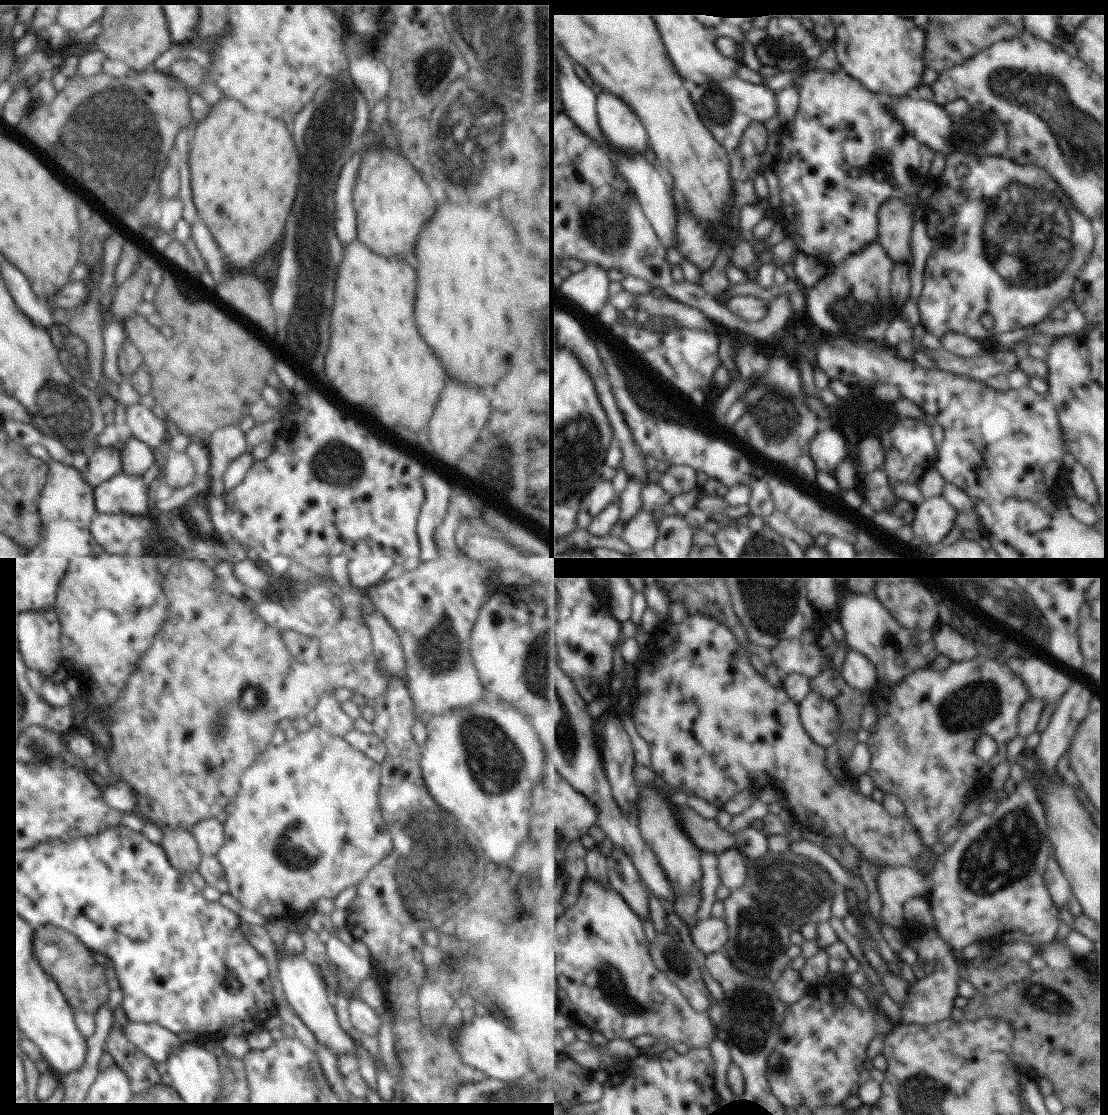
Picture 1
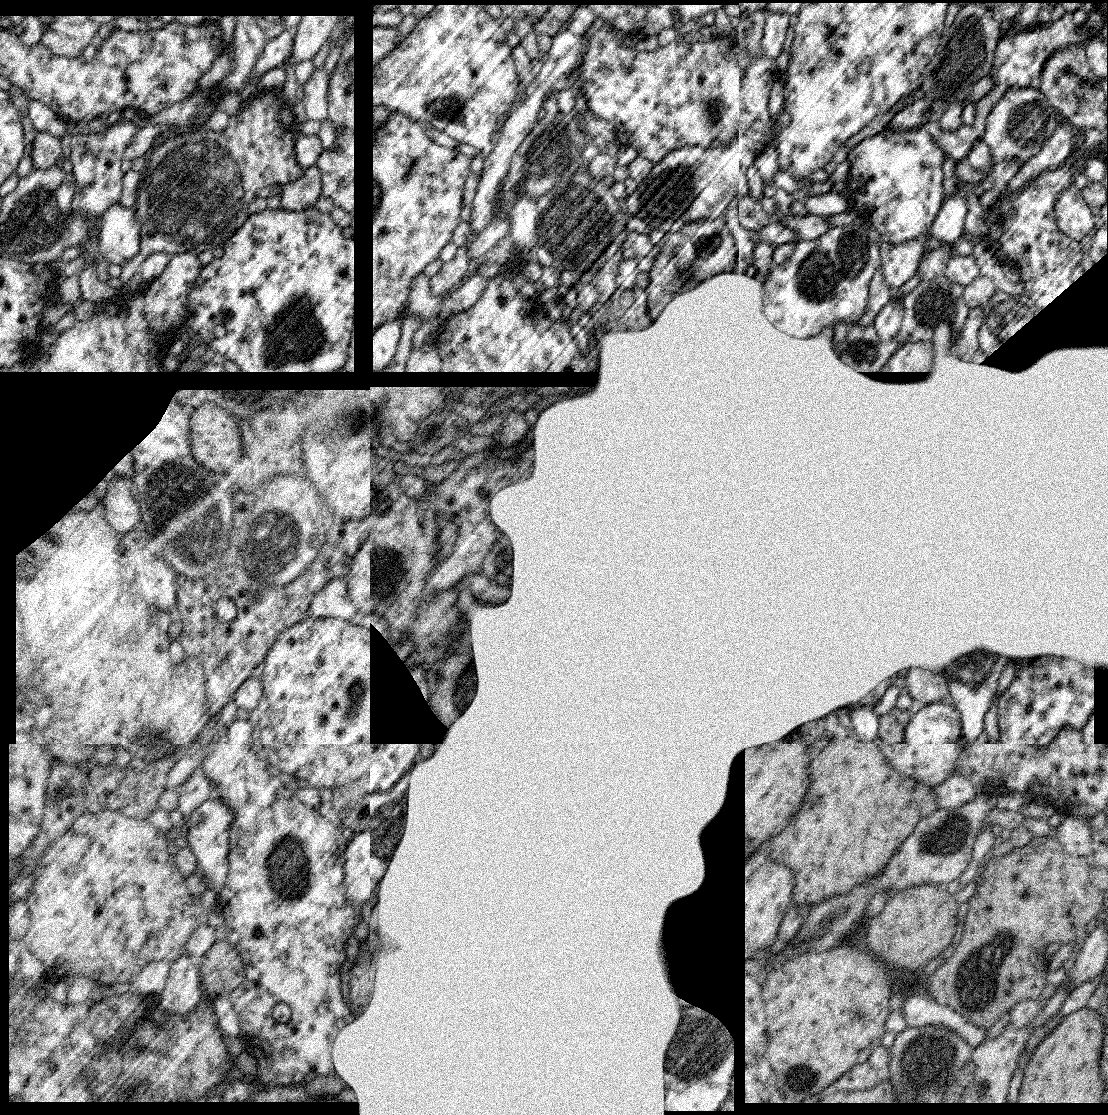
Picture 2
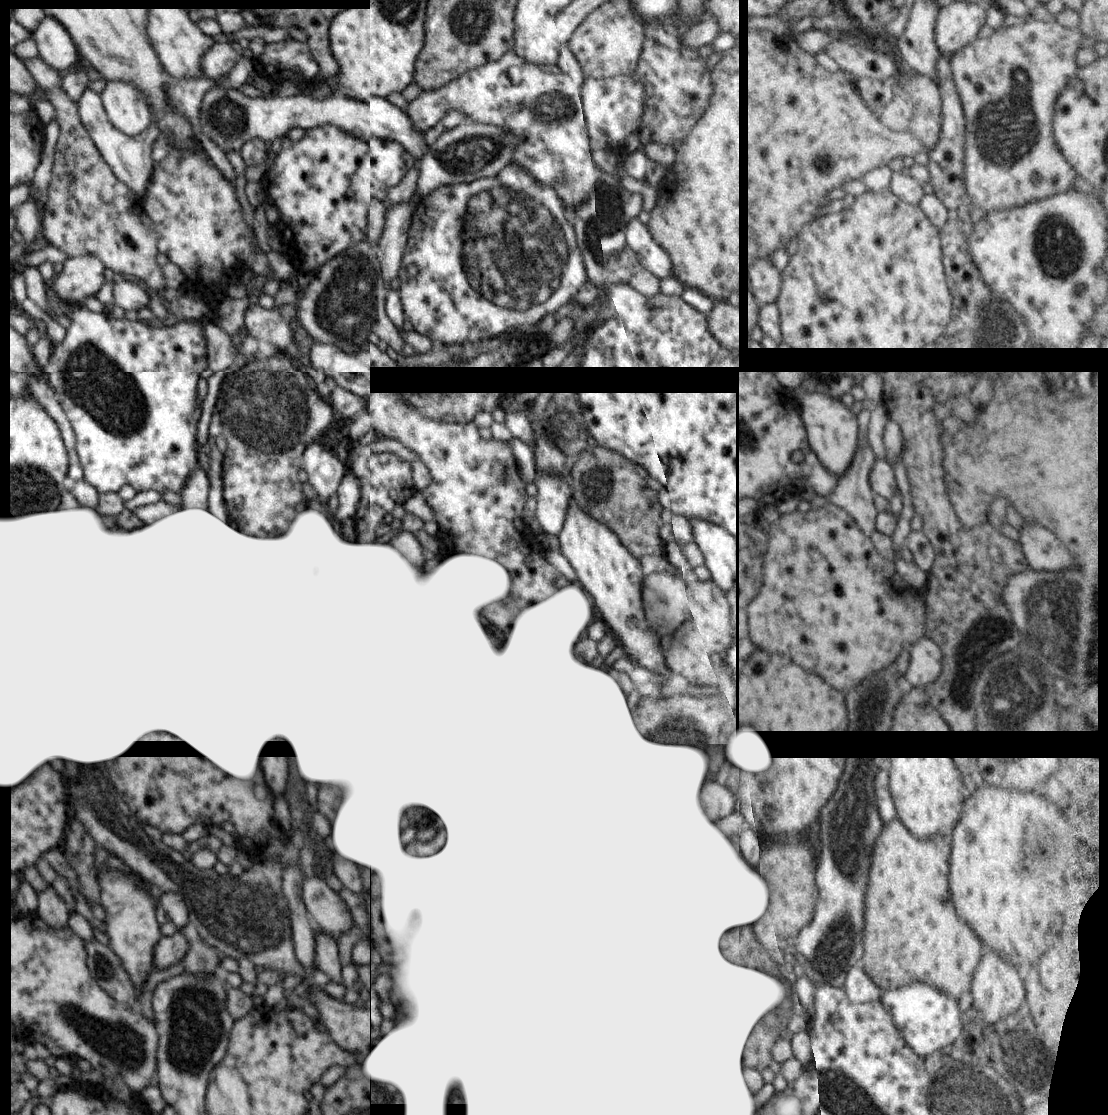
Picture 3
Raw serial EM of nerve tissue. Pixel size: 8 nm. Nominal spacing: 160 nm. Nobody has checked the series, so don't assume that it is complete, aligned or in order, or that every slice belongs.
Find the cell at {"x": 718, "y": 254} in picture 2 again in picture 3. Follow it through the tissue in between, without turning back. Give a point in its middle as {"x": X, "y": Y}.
{"x": 133, "y": 931}

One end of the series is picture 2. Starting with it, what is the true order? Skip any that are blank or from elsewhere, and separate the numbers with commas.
2, 3, 1

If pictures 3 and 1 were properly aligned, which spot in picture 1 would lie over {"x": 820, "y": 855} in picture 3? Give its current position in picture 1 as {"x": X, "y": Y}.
{"x": 271, "y": 266}

